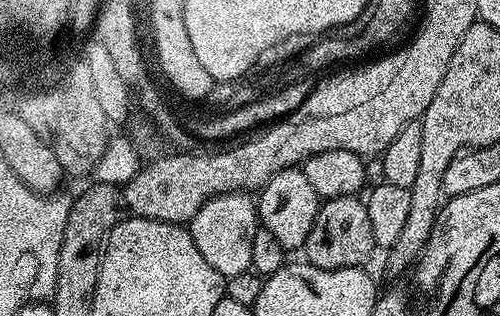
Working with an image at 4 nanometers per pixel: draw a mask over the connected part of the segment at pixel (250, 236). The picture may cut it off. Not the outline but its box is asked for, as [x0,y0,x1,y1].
[187,191,259,277]

